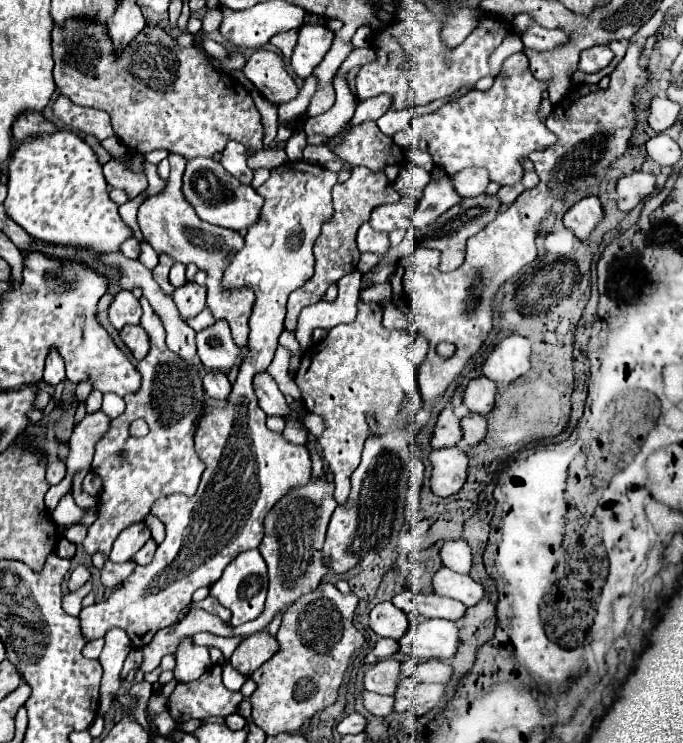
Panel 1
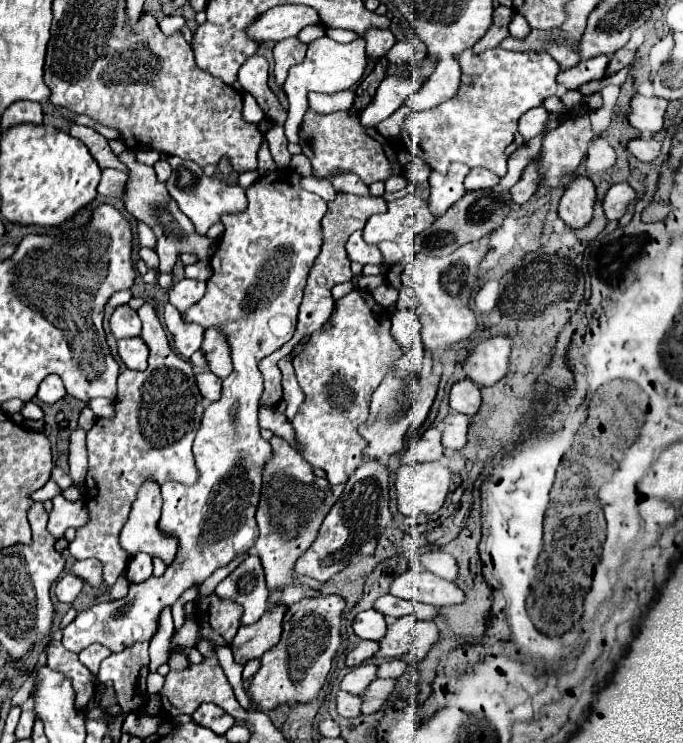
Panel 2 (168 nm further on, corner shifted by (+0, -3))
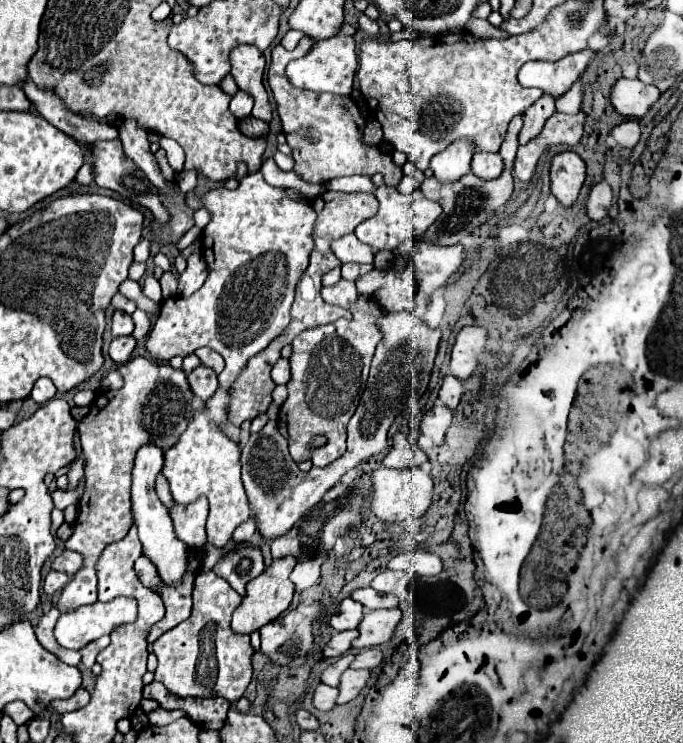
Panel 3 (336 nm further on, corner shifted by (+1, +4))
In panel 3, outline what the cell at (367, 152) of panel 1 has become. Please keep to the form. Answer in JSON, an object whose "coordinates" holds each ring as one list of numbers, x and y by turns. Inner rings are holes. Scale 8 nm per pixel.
{"coordinates":[[304,36,292,52,282,46,276,46,272,50,272,66,268,70,268,84,276,98,282,132,286,136,288,146,292,148,294,172,310,184,322,184,338,176,382,174,386,186,398,186,400,178,404,176,402,168,396,166,392,158,388,154,382,154,376,146,366,146,360,142,364,118,360,116,360,110,350,96,328,96,310,90,298,90,288,82,286,64,290,60,306,56,310,46,314,44,316,42,312,38]]}

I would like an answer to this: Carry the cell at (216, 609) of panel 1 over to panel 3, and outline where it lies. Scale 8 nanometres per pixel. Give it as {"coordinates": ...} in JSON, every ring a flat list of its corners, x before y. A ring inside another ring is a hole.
{"coordinates":[[212,570,200,572,192,592,192,616,152,644,158,658,158,672,154,672,154,680,162,682,180,698,222,696,228,702,236,702,250,684,250,656,254,654,250,636,236,634,230,628,230,616,240,600,242,596]]}

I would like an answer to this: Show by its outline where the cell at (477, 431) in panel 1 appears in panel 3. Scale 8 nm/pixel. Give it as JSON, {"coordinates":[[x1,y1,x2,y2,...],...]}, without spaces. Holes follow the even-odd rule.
{"coordinates":[[434,402,434,406,422,416,420,424,418,424,418,434,424,434,428,438,432,438,432,442,436,446,440,446,444,442,444,434,448,430,448,426,452,424,452,410,446,408,444,404]]}

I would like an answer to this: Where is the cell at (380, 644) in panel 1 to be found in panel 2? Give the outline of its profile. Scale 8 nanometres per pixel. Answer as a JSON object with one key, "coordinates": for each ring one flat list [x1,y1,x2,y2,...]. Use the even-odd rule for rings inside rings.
{"coordinates":[[361,641,353,651,349,651,347,665,349,667,357,667,359,663,365,663,367,659,373,659,375,651,379,651,379,643,377,641]]}

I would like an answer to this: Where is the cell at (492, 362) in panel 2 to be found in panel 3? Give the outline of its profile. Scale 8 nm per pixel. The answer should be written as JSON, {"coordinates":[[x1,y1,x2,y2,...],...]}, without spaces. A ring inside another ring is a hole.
{"coordinates":[[464,326,456,334,456,342,450,352,450,374,458,380,466,380,478,370,478,358,486,346,486,330,480,326]]}

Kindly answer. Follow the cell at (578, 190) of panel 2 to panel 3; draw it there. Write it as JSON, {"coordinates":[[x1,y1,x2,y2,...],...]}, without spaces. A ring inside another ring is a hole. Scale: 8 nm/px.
{"coordinates":[[558,152,552,156,550,182,552,194,560,204,572,206,586,178,586,164,576,152]]}

